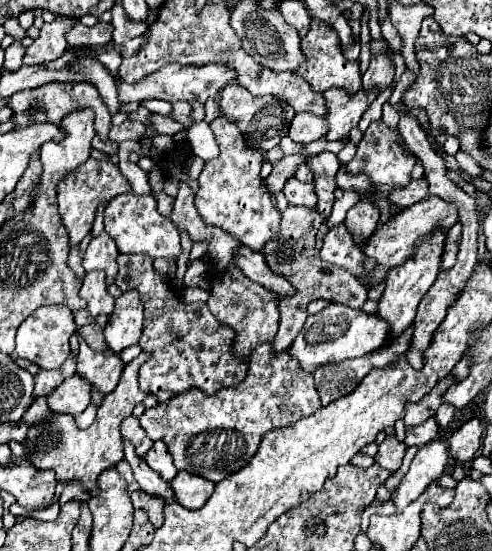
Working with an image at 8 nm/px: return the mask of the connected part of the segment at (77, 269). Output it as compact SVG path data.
M76 245L74 249L70 249L68 265L70 265L70 269L72 269L80 279L86 275L86 271L82 269L82 251L80 251L80 247L78 247L78 245Z

